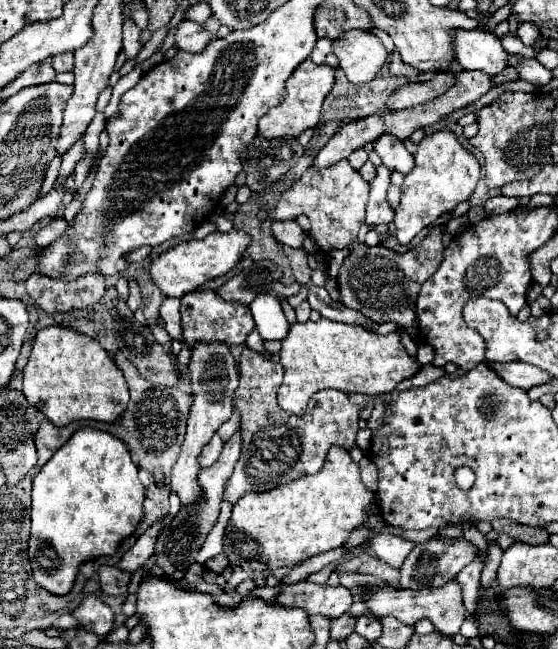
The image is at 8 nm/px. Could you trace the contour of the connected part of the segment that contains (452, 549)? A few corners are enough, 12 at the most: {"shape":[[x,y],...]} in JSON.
{"shape":[[463,538],[417,544],[399,588],[439,588],[479,550]]}

